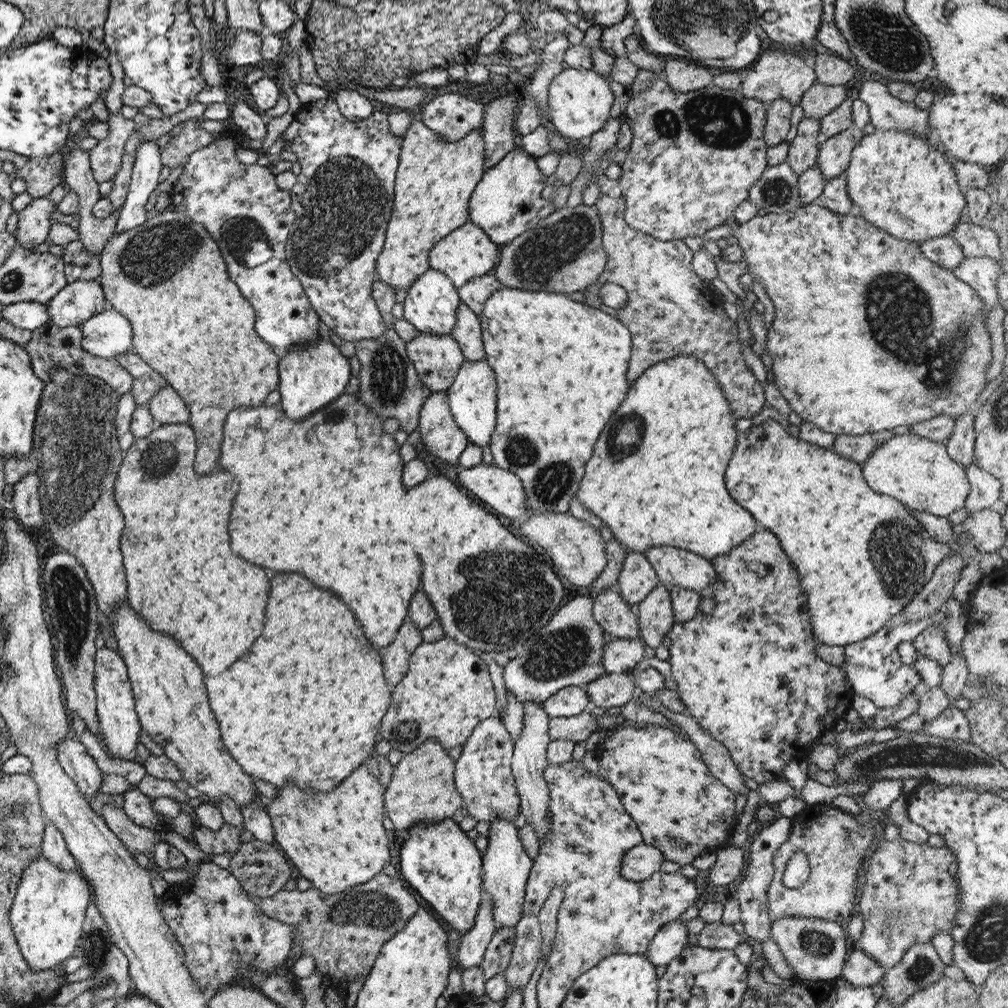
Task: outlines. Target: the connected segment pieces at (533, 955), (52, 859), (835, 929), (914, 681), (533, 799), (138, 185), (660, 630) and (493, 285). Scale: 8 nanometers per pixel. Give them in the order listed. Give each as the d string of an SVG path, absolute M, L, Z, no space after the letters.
M522 912L515 928L515 942L506 970L502 973L505 985L513 990L524 988L542 955L539 923L534 914Z
M44 819L45 826L43 830L42 843L40 848L40 854L43 854L47 858L49 864L55 864L59 866L59 870L76 870L76 862L74 858L69 854L63 840L63 836L57 832L55 824L51 824L49 820Z
M785 916L770 923L769 938L777 944L785 962L793 968L793 978L812 982L827 982L840 977L845 963L845 934L837 922L819 918Z
M899 614L893 615L883 628L859 642L845 645L843 649L845 663L840 669L847 686L851 686L853 693L869 698L877 708L895 707L911 689L922 685L920 675L912 666L901 662L896 646L899 641L912 641L927 628L930 621L922 619L917 623L901 623L900 617Z
M527 700L522 703L523 728L521 734L515 739L510 761L510 771L514 778L515 788L520 796L520 810L527 824L531 824L538 840L549 832L549 791L543 779L543 768L546 762L546 748L549 742L547 734L548 716L543 712L542 706Z
M155 141L143 142L136 148L127 195L122 202L118 216L113 217L114 232L127 232L141 226L147 220L147 198L156 188L159 170L162 167L160 149Z
M656 584L653 590L635 605L634 611L638 625L638 637L655 650L673 626L673 612L671 612L668 588Z
M491 272L470 278L457 289L459 302L463 302L471 312L477 315L481 312L485 300L501 287L496 279Z

